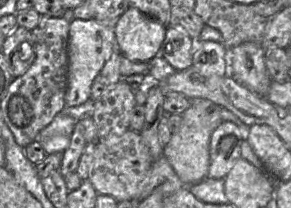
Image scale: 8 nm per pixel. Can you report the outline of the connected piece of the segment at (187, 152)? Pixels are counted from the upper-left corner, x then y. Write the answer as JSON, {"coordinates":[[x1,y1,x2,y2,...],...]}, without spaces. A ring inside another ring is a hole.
{"coordinates":[[204,98,190,99,190,106,182,114,180,129,172,134,170,141,164,146,163,156,184,183,191,186,207,178,210,165,210,138,212,131,207,126,207,109,214,103]]}

